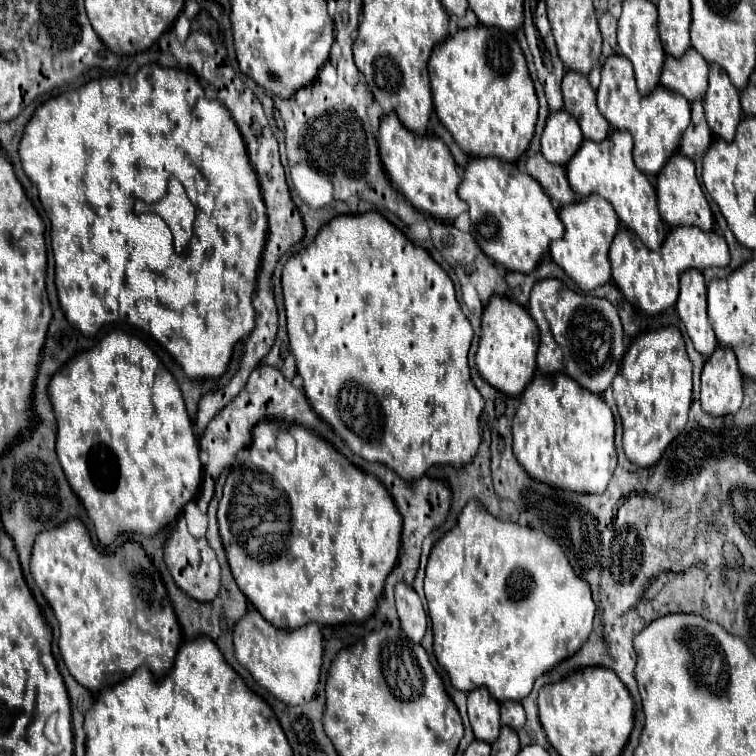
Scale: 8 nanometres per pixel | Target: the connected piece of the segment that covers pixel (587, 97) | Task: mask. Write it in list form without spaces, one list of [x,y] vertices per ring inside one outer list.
[[[567,71],[561,83],[563,109],[577,119],[585,139],[603,141],[609,135],[609,123],[597,109],[597,95],[581,73]]]

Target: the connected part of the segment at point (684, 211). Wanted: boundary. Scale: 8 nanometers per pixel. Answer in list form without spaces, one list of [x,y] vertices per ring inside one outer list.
[[[673,153],[673,157],[665,163],[663,171],[657,175],[657,207],[663,219],[667,219],[669,225],[695,225],[703,231],[711,231],[713,227],[713,215],[711,207],[705,199],[705,193],[697,181],[695,165],[685,157],[683,153]]]

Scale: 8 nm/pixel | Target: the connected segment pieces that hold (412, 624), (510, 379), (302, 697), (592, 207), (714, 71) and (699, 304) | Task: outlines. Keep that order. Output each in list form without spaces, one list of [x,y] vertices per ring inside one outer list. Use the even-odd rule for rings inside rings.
[[[397,585],[395,589],[395,601],[397,601],[397,613],[401,619],[401,627],[407,633],[407,637],[415,643],[419,643],[425,635],[427,627],[427,615],[423,609],[423,603],[415,589],[411,585]]]
[[[491,297],[483,309],[481,339],[477,349],[477,369],[485,381],[505,395],[519,397],[525,385],[535,375],[535,355],[539,349],[539,329],[531,315],[515,301],[507,297]]]
[[[249,607],[245,617],[237,621],[233,629],[233,649],[237,653],[237,661],[279,701],[287,705],[303,705],[313,699],[323,659],[323,637],[317,623],[285,631],[269,625],[269,621],[265,621],[255,607]]]
[[[589,195],[587,199],[575,201],[573,205],[565,205],[559,209],[559,217],[565,225],[565,233],[561,239],[553,241],[549,253],[553,261],[583,289],[591,291],[599,285],[605,285],[611,279],[611,265],[607,261],[609,245],[617,233],[617,213],[611,203],[599,195]]]
[[[709,65],[709,89],[703,97],[705,117],[715,137],[733,141],[741,121],[739,91],[719,65]]]
[[[689,269],[681,275],[677,313],[695,349],[701,355],[709,357],[717,347],[717,339],[707,319],[707,285],[701,271]]]

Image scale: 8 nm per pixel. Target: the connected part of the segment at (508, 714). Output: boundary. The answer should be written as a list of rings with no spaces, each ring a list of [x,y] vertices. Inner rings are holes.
[[[503,701],[501,703],[501,723],[519,731],[525,725],[525,711],[519,701]]]

